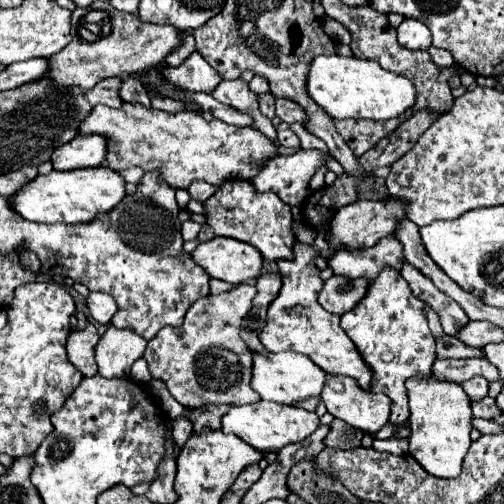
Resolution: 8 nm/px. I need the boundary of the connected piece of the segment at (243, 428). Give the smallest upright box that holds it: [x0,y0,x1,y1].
[222,400,320,450]

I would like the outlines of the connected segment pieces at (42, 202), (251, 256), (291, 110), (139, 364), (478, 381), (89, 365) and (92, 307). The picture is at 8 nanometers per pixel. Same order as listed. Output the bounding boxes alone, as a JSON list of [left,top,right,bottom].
[[10,166,124,220],[192,236,262,284],[274,98,306,124],[132,358,150,382],[460,376,488,400],[66,323,98,376],[88,292,116,324]]

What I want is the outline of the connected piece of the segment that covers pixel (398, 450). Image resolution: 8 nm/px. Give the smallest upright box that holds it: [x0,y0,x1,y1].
[374,438,409,456]

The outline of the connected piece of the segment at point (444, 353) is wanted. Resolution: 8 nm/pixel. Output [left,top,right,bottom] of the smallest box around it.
[436,334,484,358]

